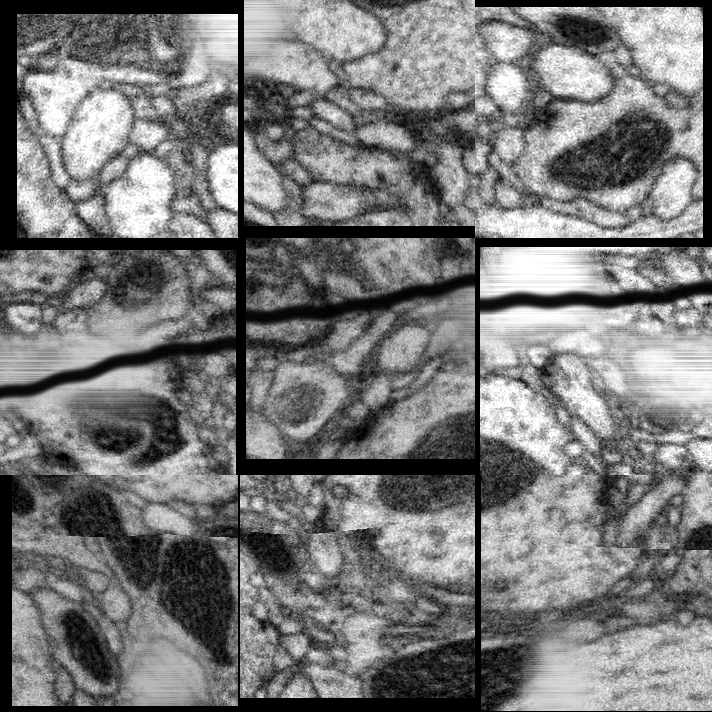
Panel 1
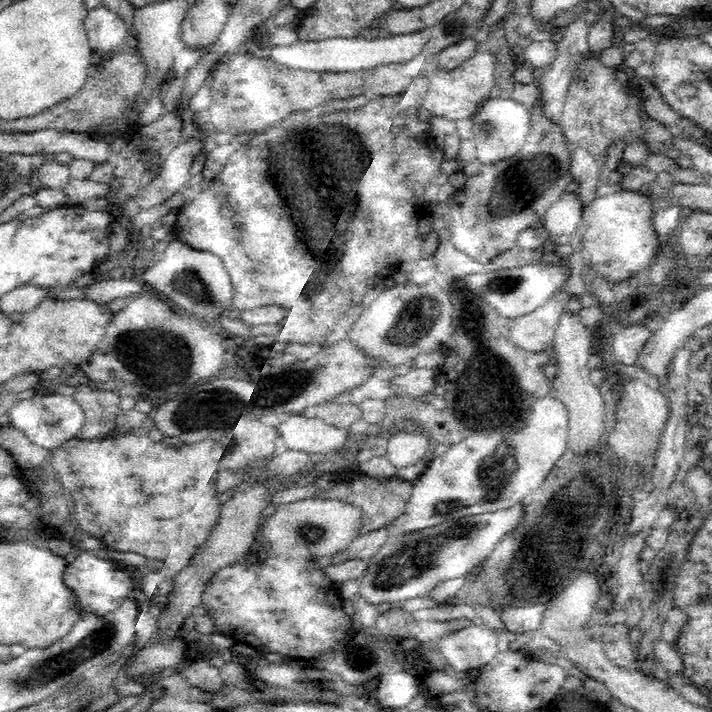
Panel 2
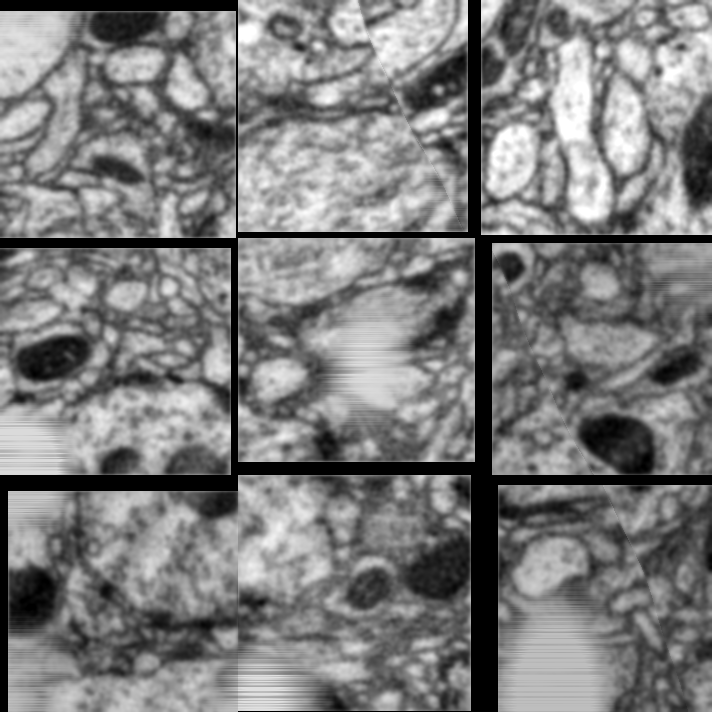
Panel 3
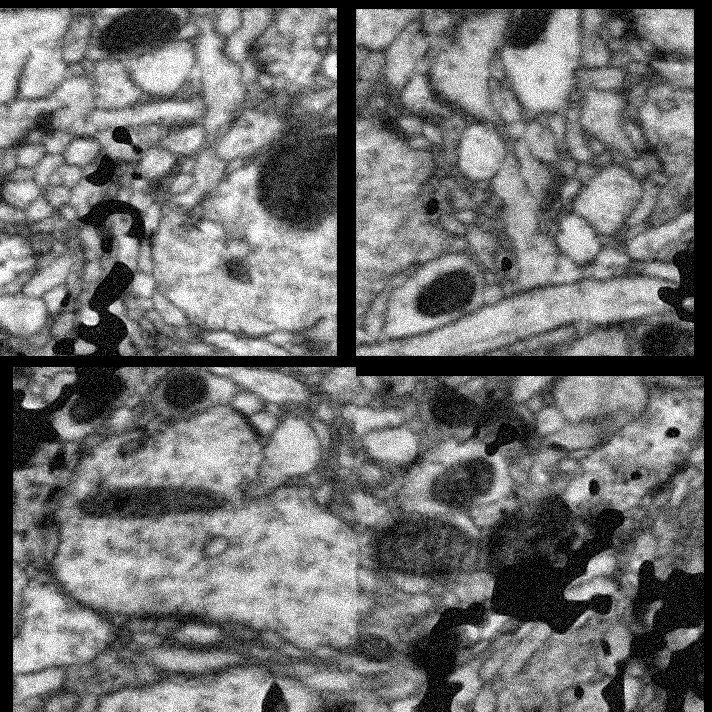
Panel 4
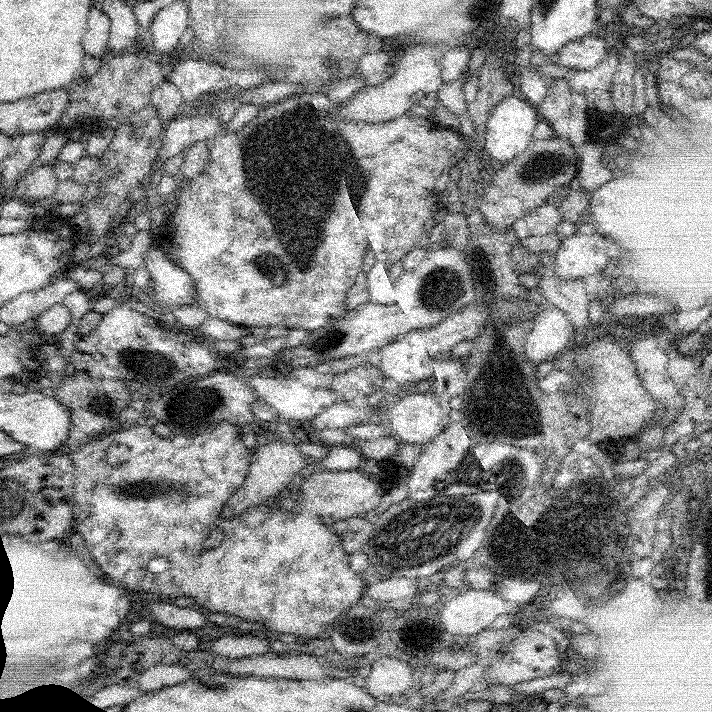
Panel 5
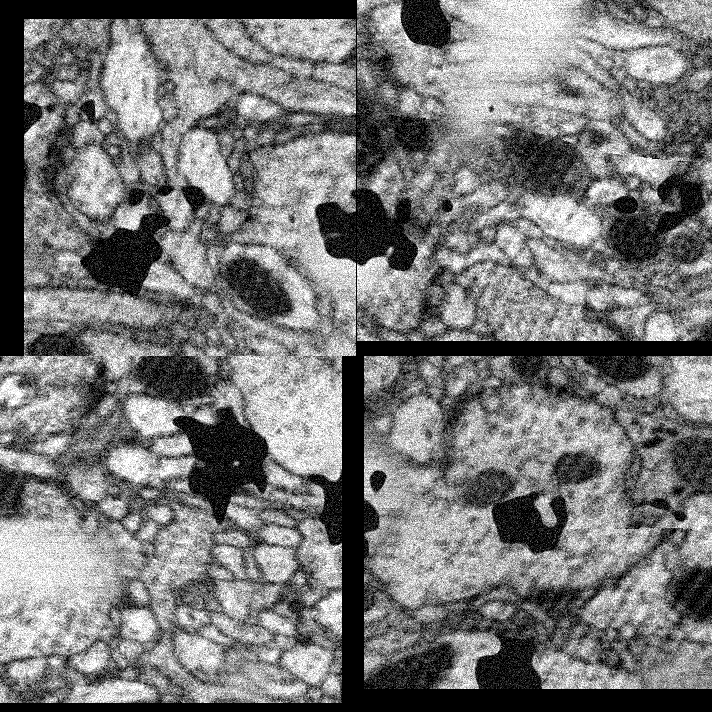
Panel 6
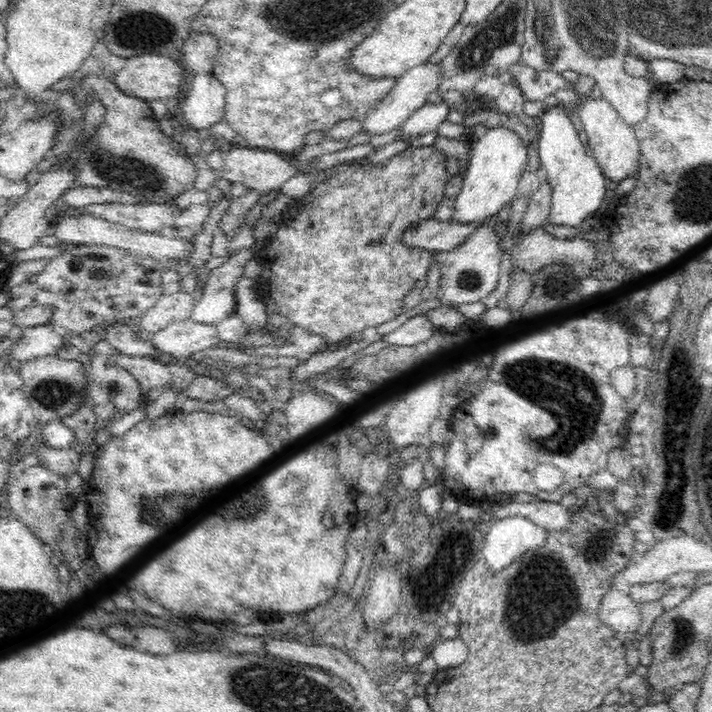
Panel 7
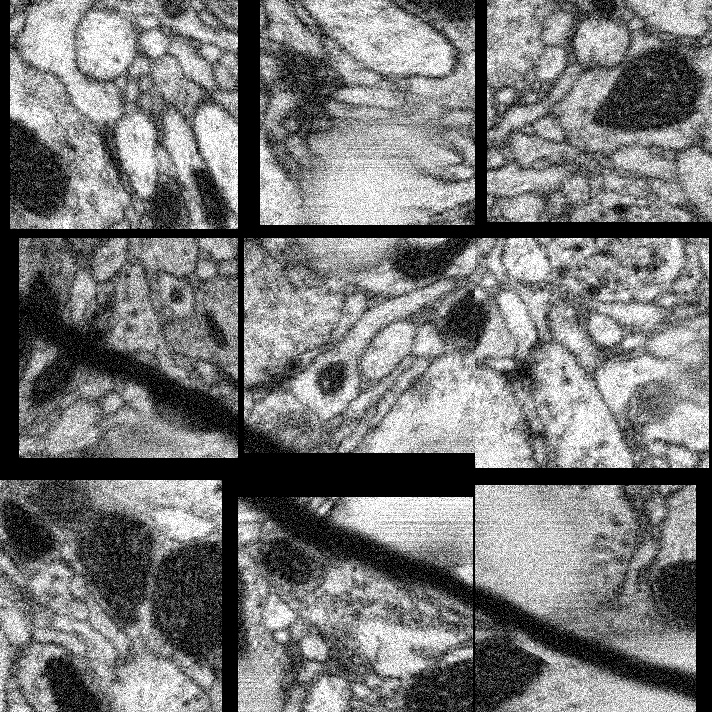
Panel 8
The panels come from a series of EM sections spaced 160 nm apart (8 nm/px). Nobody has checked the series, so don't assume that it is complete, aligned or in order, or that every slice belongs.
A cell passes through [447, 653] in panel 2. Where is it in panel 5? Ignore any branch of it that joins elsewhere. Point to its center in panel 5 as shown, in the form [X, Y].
[471, 612]

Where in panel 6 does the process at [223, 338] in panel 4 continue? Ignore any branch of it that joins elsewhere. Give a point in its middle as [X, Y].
[92, 661]

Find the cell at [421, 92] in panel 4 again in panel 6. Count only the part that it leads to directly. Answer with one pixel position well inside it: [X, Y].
[259, 110]

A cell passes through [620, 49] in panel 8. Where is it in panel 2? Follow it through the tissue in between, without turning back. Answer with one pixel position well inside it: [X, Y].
[201, 27]

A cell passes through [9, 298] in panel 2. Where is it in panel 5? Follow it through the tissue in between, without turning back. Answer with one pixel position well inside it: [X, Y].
[28, 305]

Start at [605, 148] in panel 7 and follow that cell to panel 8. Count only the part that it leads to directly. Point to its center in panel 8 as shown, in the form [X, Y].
[106, 42]

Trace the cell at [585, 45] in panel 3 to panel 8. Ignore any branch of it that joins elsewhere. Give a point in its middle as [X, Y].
[136, 147]

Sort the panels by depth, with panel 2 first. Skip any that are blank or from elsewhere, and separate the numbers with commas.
2, 5, 4, 6, 3, 7, 1, 8

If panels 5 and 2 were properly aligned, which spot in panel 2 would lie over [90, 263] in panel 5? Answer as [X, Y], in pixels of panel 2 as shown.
[115, 249]

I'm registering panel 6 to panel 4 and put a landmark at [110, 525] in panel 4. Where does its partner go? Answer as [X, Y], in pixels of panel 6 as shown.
[582, 492]

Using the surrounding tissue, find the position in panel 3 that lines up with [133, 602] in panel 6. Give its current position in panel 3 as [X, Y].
[172, 265]

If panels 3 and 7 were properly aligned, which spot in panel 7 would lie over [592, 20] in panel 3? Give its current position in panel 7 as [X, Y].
[579, 53]

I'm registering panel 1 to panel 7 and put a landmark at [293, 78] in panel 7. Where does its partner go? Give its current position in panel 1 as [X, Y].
[415, 32]

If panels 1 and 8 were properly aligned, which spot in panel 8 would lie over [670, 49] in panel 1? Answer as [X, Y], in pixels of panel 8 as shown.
[669, 7]

